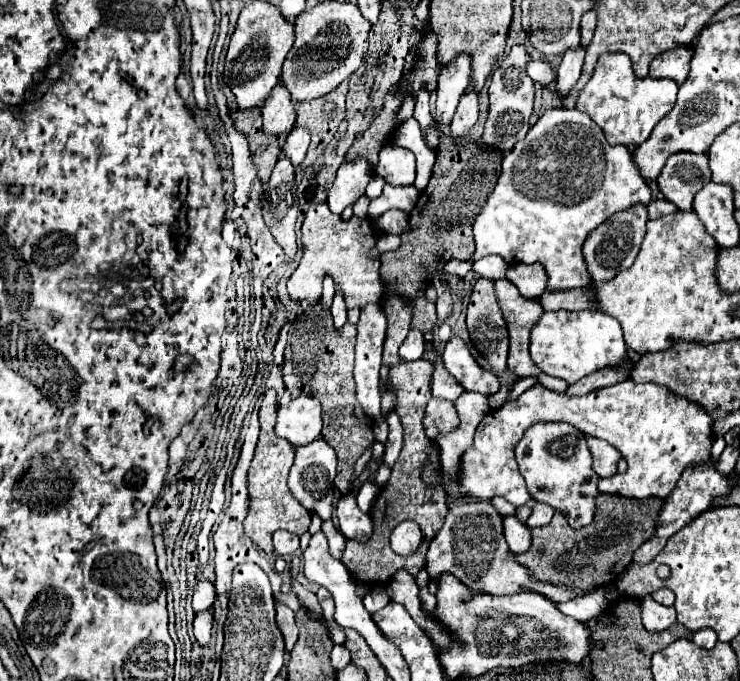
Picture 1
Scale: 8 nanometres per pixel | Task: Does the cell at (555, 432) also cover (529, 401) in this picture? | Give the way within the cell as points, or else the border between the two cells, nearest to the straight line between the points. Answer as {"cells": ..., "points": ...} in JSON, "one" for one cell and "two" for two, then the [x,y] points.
{"cells":"two","points":[[532,498],[528,492],[525,478],[519,471],[515,457],[515,447],[523,438],[525,431],[531,425],[538,422],[567,422],[586,436]]}

